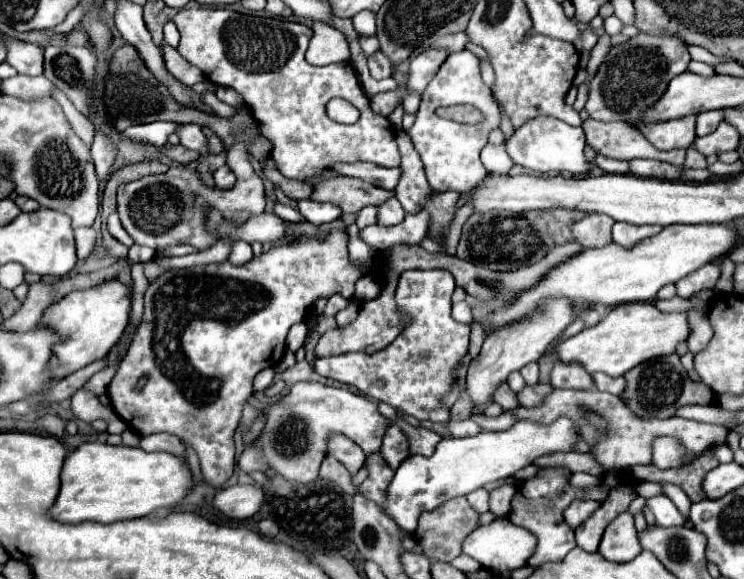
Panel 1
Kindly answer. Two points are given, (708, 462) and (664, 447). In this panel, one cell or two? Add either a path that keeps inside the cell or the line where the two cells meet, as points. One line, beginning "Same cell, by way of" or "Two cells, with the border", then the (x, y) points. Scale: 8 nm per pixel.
Two cells, with the border (651, 465), (656, 466), (656, 468), (659, 468), (660, 470), (667, 470), (670, 468), (679, 468), (685, 466), (688, 463), (688, 460), (690, 460)

